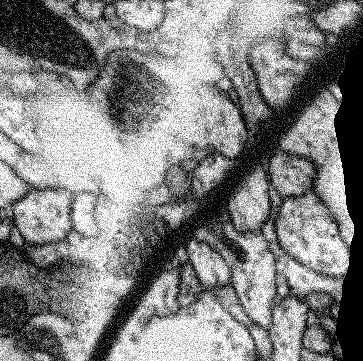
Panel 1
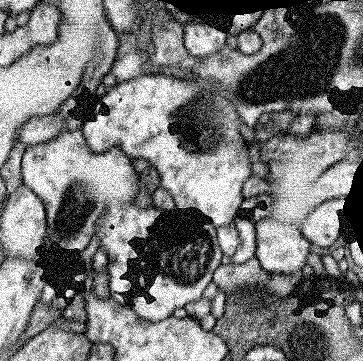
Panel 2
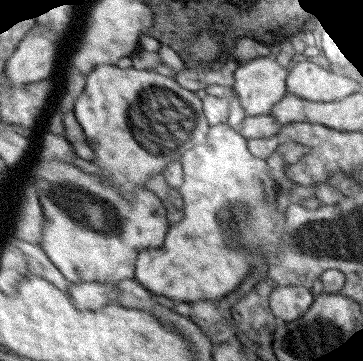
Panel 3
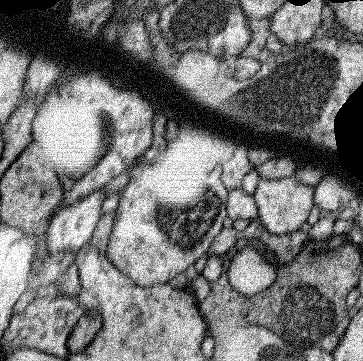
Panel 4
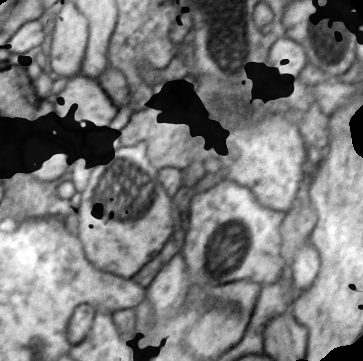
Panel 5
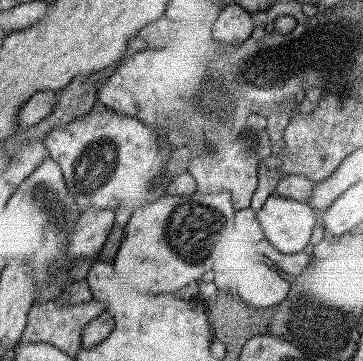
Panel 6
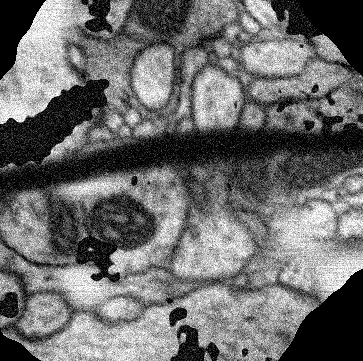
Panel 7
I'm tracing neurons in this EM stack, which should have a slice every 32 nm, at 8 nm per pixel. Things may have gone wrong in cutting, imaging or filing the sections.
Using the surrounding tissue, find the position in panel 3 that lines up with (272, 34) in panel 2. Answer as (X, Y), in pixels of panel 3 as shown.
(356, 278)

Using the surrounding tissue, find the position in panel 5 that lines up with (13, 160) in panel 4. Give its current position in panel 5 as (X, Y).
(254, 314)

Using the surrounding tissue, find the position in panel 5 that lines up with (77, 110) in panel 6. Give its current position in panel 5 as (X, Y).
(286, 236)

